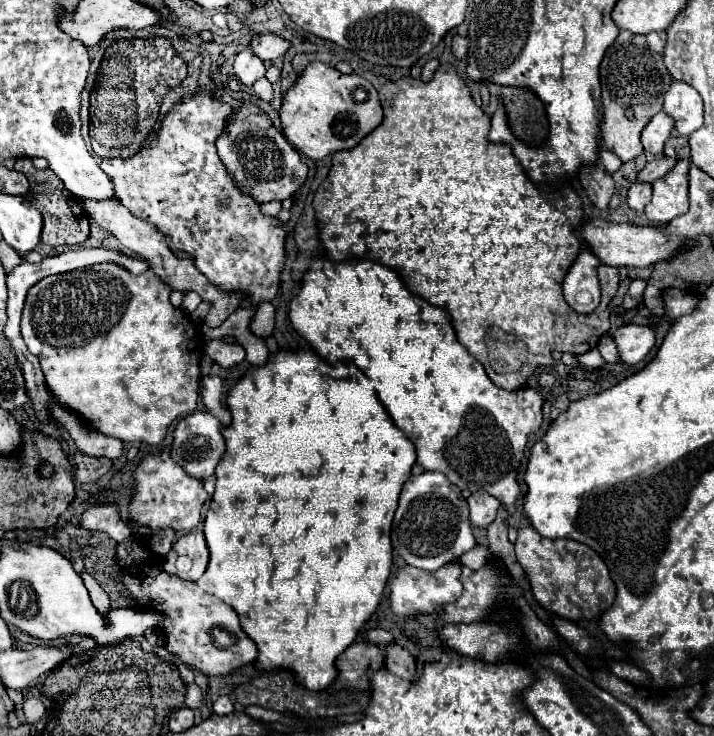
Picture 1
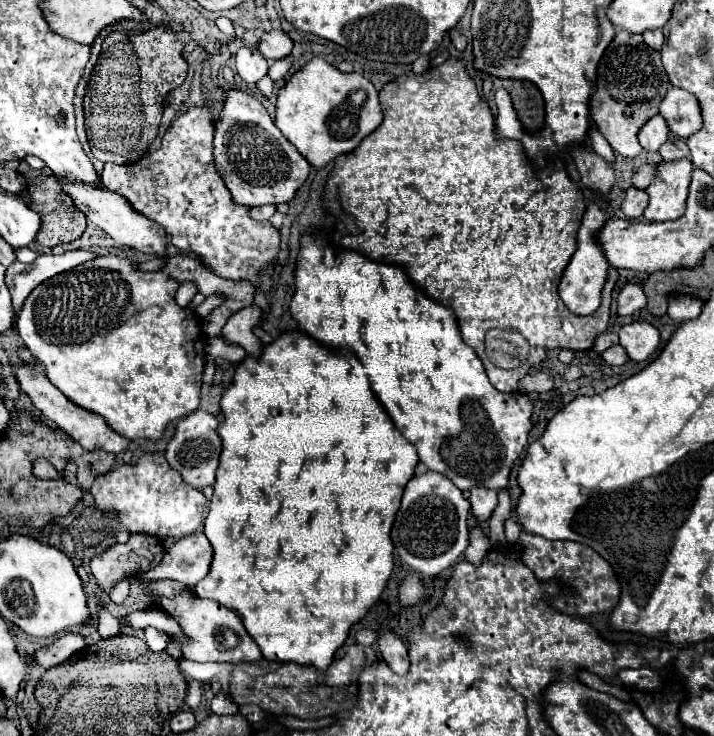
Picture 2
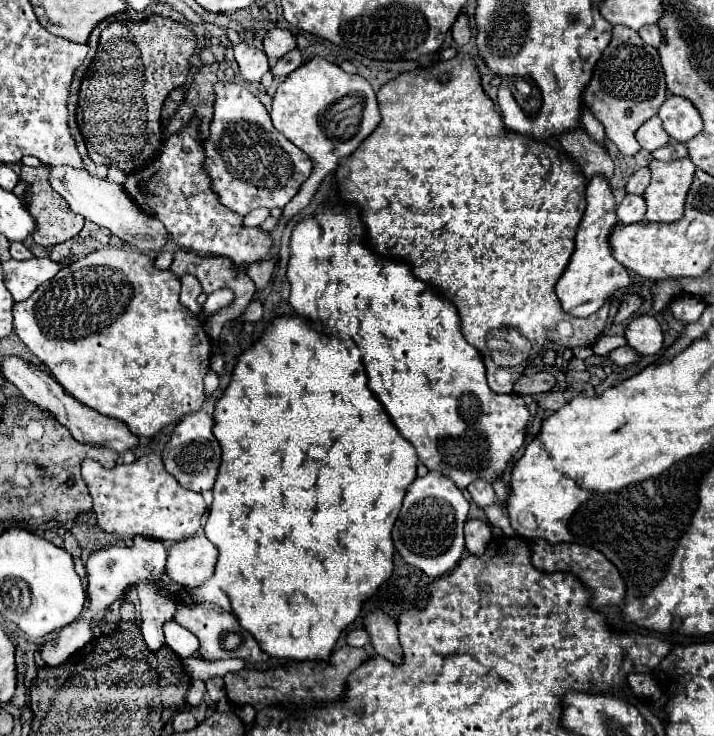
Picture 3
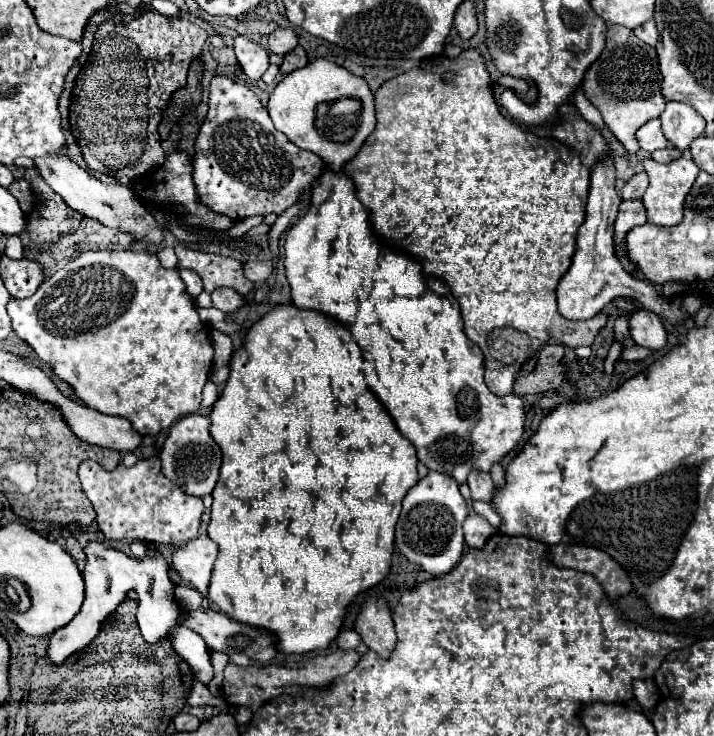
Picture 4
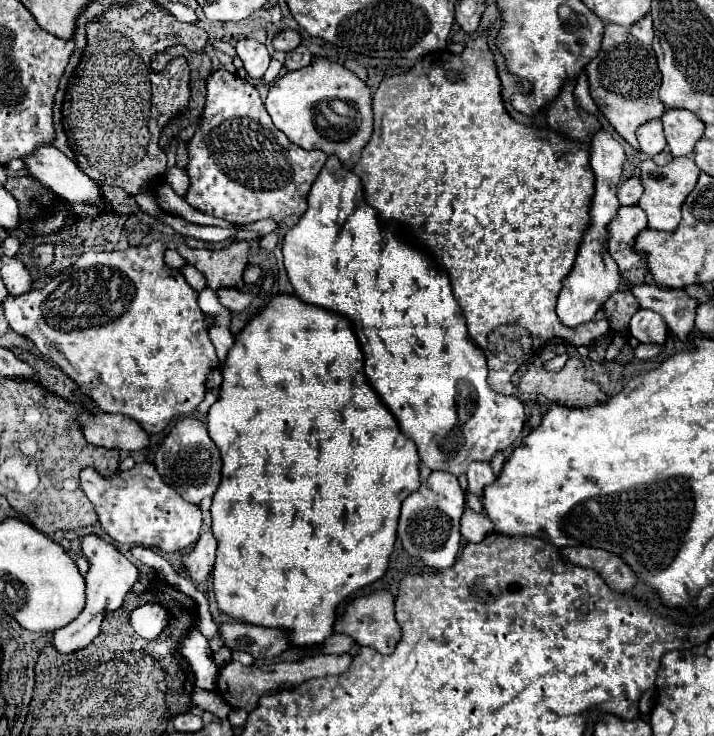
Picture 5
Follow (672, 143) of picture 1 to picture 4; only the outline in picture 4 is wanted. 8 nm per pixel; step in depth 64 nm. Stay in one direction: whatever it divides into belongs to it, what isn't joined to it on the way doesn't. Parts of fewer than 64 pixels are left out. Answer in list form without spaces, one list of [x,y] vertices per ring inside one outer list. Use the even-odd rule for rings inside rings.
[[[666,146],[666,148],[662,148],[662,150],[656,150],[656,152],[652,152],[652,158],[656,160],[656,162],[674,162],[676,158],[680,158],[682,156],[682,152],[678,150],[678,148],[674,148],[674,146]]]

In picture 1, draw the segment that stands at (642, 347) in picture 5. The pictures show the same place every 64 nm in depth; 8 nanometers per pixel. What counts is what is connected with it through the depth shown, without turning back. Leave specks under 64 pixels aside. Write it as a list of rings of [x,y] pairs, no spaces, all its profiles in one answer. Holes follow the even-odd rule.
[[[604,336],[596,348],[598,348],[600,356],[602,356],[606,362],[618,364],[618,350],[616,350],[616,344],[614,344],[614,340],[612,340],[610,336]]]

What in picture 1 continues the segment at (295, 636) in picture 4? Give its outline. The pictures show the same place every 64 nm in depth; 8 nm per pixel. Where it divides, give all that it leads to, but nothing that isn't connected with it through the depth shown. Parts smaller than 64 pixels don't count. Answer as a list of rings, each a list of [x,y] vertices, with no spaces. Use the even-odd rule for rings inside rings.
[[[280,350],[274,356],[270,356],[270,360],[264,366],[252,366],[250,374],[246,374],[230,390],[226,404],[232,414],[232,424],[222,430],[222,436],[226,440],[226,454],[216,466],[216,490],[208,514],[204,518],[204,536],[210,550],[210,562],[198,584],[204,592],[220,598],[236,610],[242,630],[256,642],[256,670],[268,672],[276,668],[286,668],[288,672],[294,672],[292,676],[300,686],[320,692],[336,680],[336,658],[344,652],[344,648],[348,648],[356,640],[360,628],[376,612],[382,600],[390,576],[390,566],[393,564],[390,526],[396,512],[400,488],[410,478],[410,470],[416,462],[414,444],[404,436],[400,428],[396,428],[396,424],[380,404],[372,382],[360,372],[360,368],[356,368],[354,364],[330,366],[326,360],[322,360],[310,350]],[[322,368],[344,368],[344,378],[332,378]]]

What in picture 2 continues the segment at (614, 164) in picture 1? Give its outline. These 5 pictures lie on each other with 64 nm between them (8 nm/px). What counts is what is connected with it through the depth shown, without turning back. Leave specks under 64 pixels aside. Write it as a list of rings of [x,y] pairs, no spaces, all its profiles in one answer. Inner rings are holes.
[[[592,126],[592,130],[590,130],[590,146],[594,148],[594,152],[596,152],[598,156],[602,156],[610,166],[614,166],[616,156],[614,156],[614,152],[612,152],[612,148],[610,148],[610,144],[600,136],[598,128],[594,128],[594,126]]]

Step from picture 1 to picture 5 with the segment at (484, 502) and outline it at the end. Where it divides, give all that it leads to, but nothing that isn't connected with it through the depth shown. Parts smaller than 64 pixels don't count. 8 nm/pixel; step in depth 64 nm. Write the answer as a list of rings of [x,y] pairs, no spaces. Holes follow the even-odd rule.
[[[470,464],[466,476],[468,476],[468,490],[472,494],[476,494],[478,498],[482,498],[484,488],[490,486],[496,480],[490,464]]]

